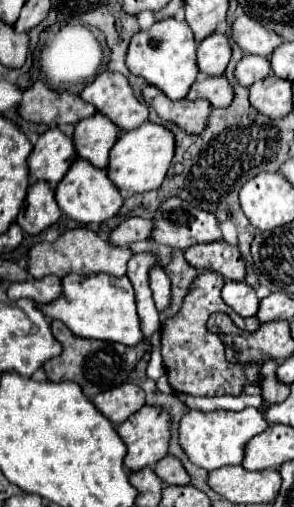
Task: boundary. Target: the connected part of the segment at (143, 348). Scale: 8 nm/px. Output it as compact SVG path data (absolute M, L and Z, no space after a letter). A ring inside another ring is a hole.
M58 320L50 322L50 330L52 330L54 338L62 344L62 354L58 358L48 360L42 366L44 372L46 372L46 376L48 376L48 380L52 380L52 382L72 380L72 382L76 382L76 384L82 386L82 390L84 390L84 394L86 394L88 400L92 400L102 390L110 390L110 388L114 388L118 384L124 384L126 378L128 378L128 374L138 364L138 360L142 360L146 354L152 352L152 344L146 342L146 340L140 346L122 346L122 344L116 344L116 342L78 338L62 322L58 322Z

